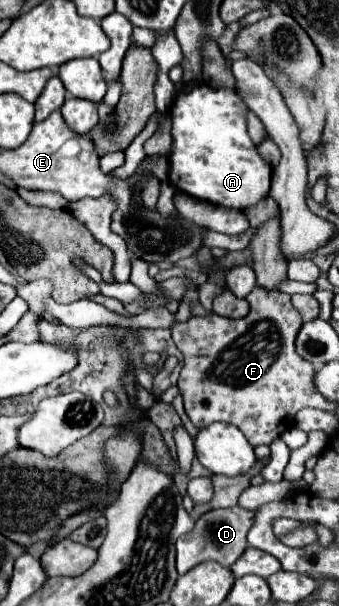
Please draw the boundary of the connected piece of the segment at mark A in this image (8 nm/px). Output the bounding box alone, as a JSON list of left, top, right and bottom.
[169,83,271,211]

